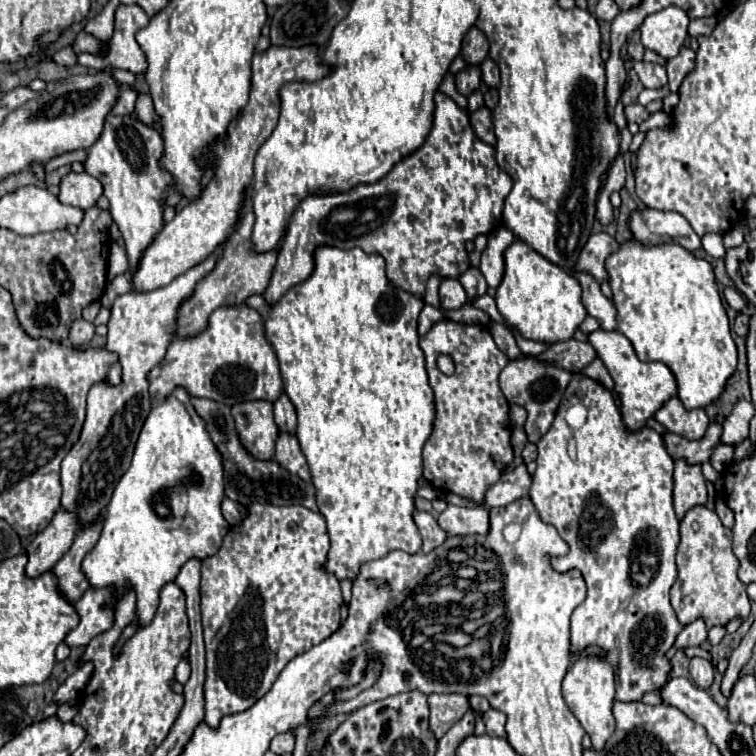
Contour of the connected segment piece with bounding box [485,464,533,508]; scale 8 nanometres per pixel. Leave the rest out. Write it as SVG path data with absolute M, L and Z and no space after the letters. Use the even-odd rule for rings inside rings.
M519 464L515 470L505 472L497 484L493 484L485 494L485 506L507 506L513 500L519 500L529 494L531 488L531 474L527 472L525 464Z

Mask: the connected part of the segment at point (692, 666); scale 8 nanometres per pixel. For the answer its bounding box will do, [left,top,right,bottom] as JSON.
[689,658,713,688]

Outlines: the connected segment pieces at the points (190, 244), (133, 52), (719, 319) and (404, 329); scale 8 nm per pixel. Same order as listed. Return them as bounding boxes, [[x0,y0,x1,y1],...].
[[131,48,329,292],[77,4,149,74],[605,244,737,408],[246,246,435,580]]

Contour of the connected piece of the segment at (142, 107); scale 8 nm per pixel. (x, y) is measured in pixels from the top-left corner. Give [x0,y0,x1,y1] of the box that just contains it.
[135,94,159,126]

